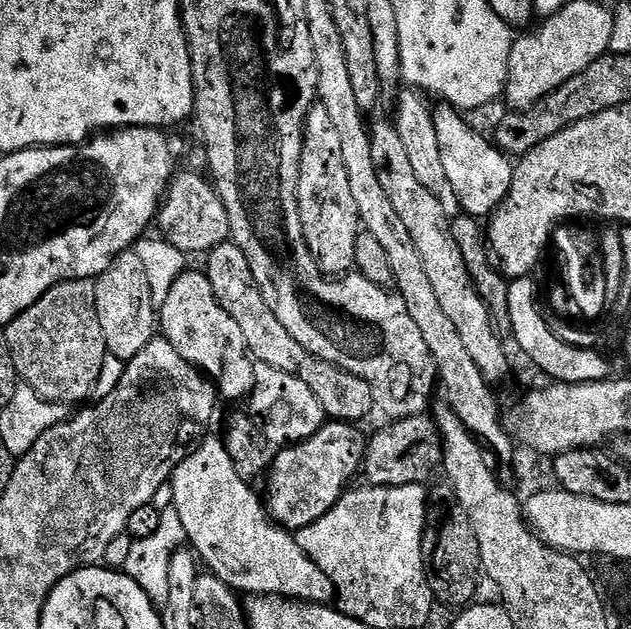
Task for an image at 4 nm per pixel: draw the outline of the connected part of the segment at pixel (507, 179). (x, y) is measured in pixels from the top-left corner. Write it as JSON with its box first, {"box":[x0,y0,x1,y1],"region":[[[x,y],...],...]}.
{"box":[434,103,514,219],"region":[[[443,103],[440,104],[434,112],[435,123],[437,125],[437,137],[440,145],[441,159],[445,168],[445,174],[449,181],[450,190],[457,192],[457,197],[468,216],[476,219],[483,219],[490,216],[493,212],[505,202],[510,193],[514,179],[514,164],[512,160],[505,155],[496,144],[489,142],[479,133],[477,133],[468,123],[465,118],[456,108]]]}

